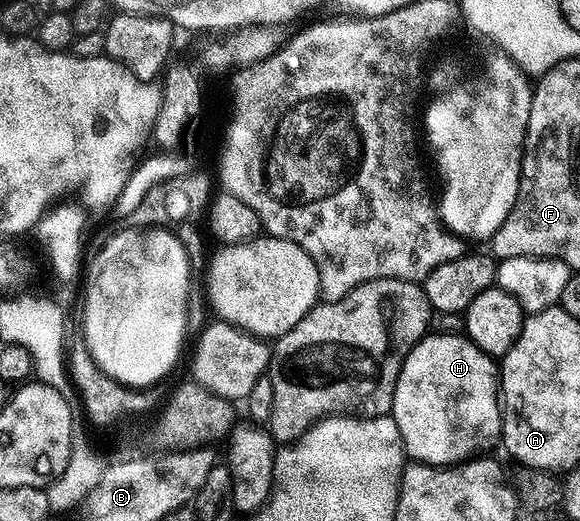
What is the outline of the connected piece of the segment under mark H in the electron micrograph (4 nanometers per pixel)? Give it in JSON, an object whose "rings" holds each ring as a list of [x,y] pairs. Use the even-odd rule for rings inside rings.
{"rings":[[[428,333],[409,352],[399,373],[389,417],[401,432],[403,449],[412,463],[425,466],[454,466],[484,452],[491,452],[503,433],[503,411],[499,392],[496,359],[477,348],[471,339],[460,334]]]}

